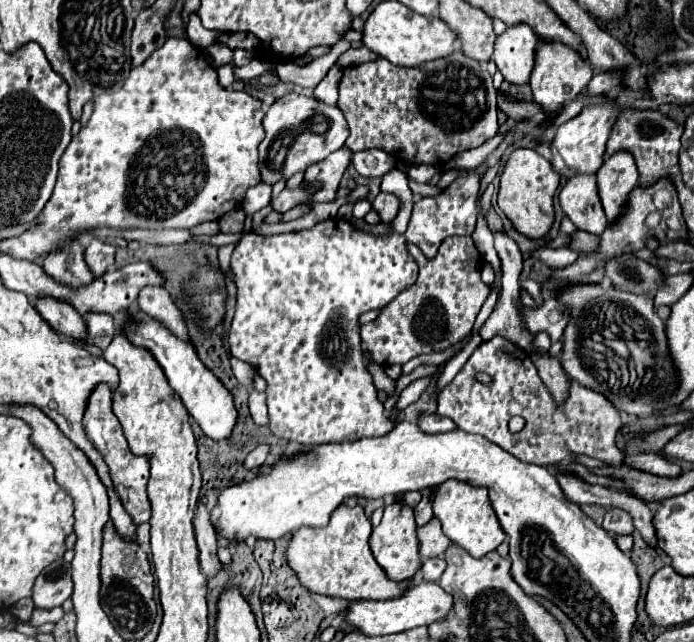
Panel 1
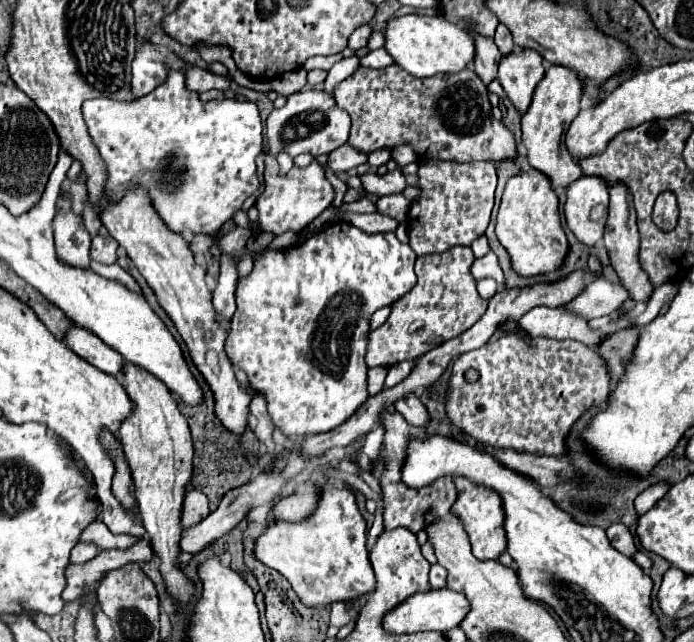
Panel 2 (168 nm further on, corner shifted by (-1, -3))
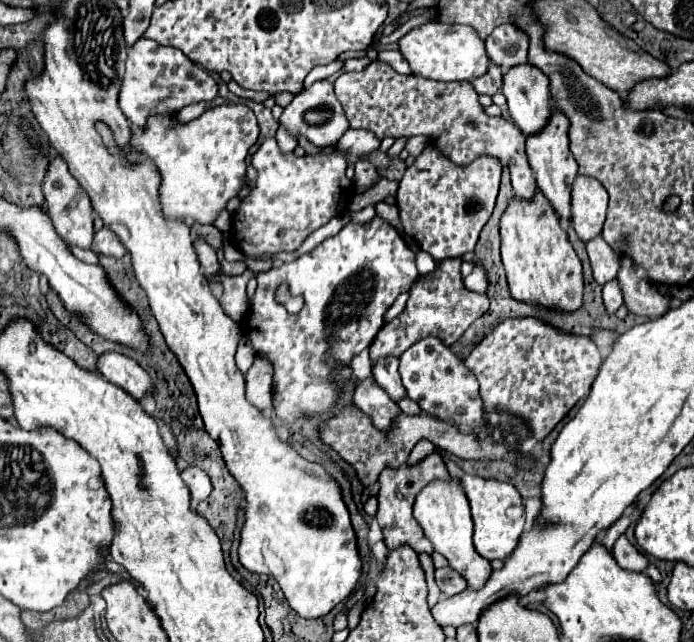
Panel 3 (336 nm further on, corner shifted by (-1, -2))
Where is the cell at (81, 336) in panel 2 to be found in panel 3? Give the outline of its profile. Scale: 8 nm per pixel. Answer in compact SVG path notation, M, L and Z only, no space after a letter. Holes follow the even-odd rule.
M104 352L96 358L96 372L108 382L124 388L130 396L140 400L144 394L152 392L150 376L128 356L116 352Z

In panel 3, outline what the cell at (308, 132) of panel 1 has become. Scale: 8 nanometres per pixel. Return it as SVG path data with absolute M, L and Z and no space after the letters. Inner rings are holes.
M322 80L322 82L314 82L310 88L302 90L292 102L290 106L284 108L278 124L288 130L288 134L292 138L308 138L314 146L332 146L336 144L342 134L348 130L348 120L346 120L346 114L342 110L342 106L338 104L336 96L334 96L334 88L328 80Z

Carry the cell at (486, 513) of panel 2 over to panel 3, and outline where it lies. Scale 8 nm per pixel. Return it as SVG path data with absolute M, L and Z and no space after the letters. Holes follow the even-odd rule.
M446 460L446 468L448 468L450 476L462 484L466 498L470 502L472 520L474 520L474 546L476 546L478 554L484 556L486 560L508 558L514 552L514 548L518 546L518 540L524 532L524 522L526 522L526 514L524 514L524 506L522 506L518 490L508 482L470 476L462 468L458 468L458 464L452 460Z

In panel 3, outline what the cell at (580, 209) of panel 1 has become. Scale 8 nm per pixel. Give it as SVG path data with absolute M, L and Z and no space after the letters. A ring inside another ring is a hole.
M578 176L572 186L572 226L580 240L588 242L602 234L606 208L606 188L594 178Z

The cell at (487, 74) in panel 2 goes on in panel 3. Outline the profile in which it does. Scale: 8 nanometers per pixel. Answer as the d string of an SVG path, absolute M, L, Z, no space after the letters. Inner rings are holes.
M490 64L490 68L474 80L474 88L480 94L488 94L488 96L494 96L500 86L502 86L502 70L498 64Z

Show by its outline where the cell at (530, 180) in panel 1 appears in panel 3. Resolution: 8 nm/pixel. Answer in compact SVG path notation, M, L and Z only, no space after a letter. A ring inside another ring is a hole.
M536 190L530 200L522 200L518 196L510 198L500 218L500 238L502 264L506 268L514 298L544 306L560 306L562 310L580 308L584 284L582 264L568 240L566 230L560 226L560 216L540 190Z

